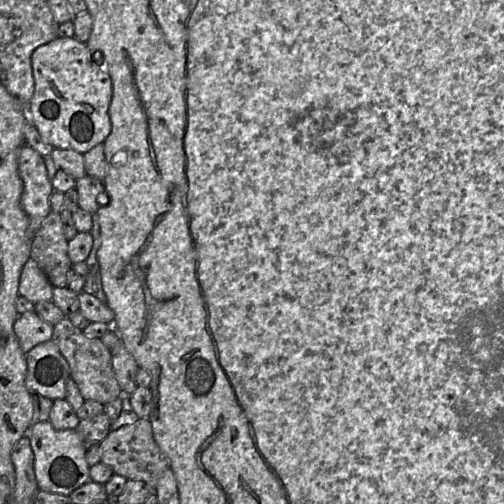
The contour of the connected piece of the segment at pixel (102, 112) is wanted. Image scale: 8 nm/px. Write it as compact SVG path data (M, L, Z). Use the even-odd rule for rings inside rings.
M57 37L54 40L37 47L31 56L31 66L32 66L32 74L34 78L34 92L27 106L27 119L28 122L34 124L41 137L54 148L60 149L72 149L81 154L86 153L94 146L99 143L104 143L106 138L109 136L111 132L111 121L109 118L109 106L112 99L112 82L111 78L108 74L107 68L102 65L100 67L92 58L91 51L88 49L87 45L83 42L79 42L74 37L71 38L61 38Z

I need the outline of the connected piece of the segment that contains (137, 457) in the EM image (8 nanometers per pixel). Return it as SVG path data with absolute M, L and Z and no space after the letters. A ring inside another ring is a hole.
M139 418L133 424L111 431L100 446L101 462L104 465L110 466L115 474L128 480L145 482L153 491L159 478L169 467L166 456L154 439L150 419Z

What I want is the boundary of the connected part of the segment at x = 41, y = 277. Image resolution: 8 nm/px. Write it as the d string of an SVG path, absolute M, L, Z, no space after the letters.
M30 257L25 263L20 280L19 295L27 298L33 304L42 301L52 301L54 286L50 283L43 270Z

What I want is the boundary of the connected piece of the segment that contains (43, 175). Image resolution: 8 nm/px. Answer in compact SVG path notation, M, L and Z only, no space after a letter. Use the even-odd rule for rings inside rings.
M23 144L18 152L18 172L23 183L21 206L34 235L51 211L49 198L53 191L52 183L42 156L27 144Z

